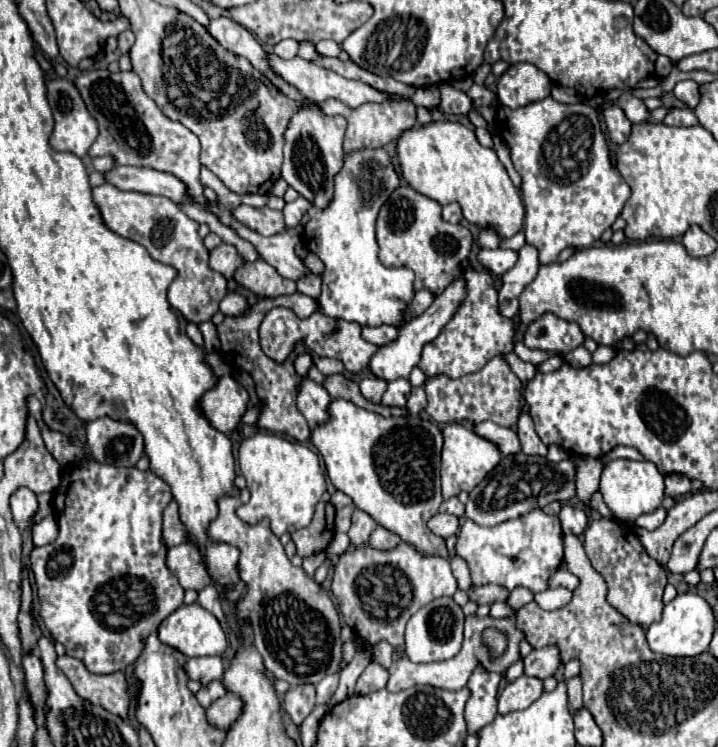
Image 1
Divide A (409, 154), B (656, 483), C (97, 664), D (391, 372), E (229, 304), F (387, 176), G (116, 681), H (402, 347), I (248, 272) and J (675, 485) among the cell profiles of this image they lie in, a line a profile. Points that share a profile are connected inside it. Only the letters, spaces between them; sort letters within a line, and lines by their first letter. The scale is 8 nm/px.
A
B
C
D H
E
F
G
I
J

